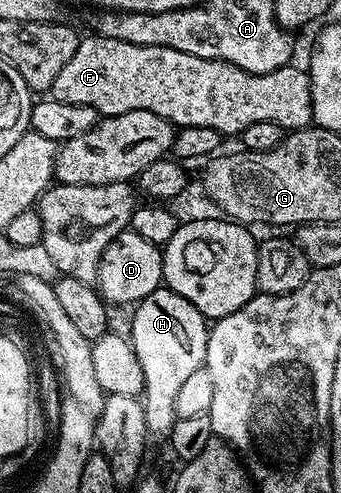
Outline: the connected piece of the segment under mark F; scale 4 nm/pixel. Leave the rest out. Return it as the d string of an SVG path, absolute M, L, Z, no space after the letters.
M98 33L92 37L82 37L79 48L75 48L75 56L71 56L71 60L67 60L67 65L59 71L59 76L55 76L52 97L67 104L87 104L87 108L95 108L101 116L136 110L155 112L155 116L169 119L174 127L215 128L222 136L240 135L251 124L260 122L274 122L289 132L308 127L313 122L309 76L304 69L296 70L296 65L290 64L270 74L249 74L230 62L191 56L175 48L127 44L123 40L104 38Z

